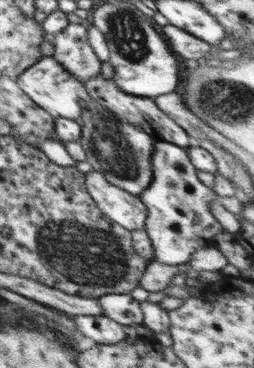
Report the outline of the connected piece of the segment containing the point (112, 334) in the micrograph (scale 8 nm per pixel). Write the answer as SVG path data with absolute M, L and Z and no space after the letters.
M76 315L72 319L83 335L91 337L97 344L116 345L116 343L120 343L120 341L126 339L125 325L114 321L111 317L104 315Z

